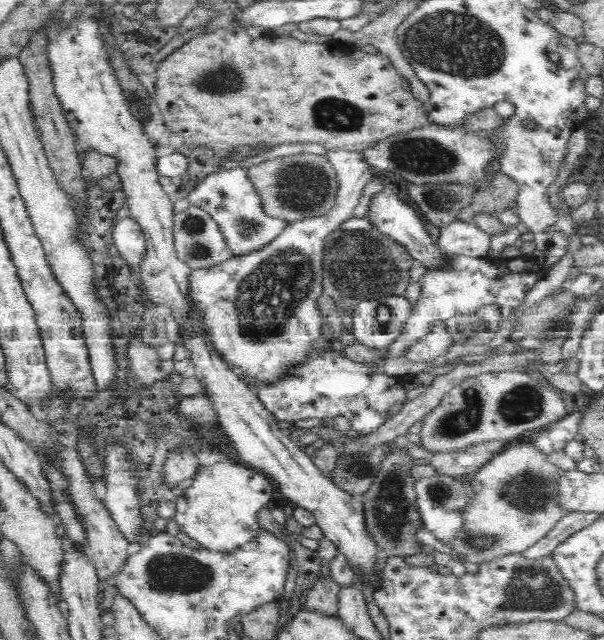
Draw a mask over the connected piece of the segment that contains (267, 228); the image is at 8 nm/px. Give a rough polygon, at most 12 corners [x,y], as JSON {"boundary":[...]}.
{"boundary":[[239,166],[187,195],[210,213],[234,254],[268,244],[286,222],[266,216]]}

